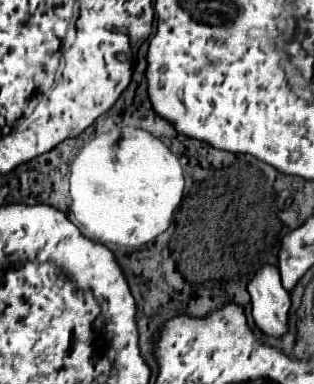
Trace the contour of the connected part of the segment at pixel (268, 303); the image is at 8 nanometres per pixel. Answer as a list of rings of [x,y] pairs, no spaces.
[[[260,267],[246,289],[252,297],[252,317],[256,325],[266,335],[284,335],[288,329],[290,293],[280,283],[278,267]]]

